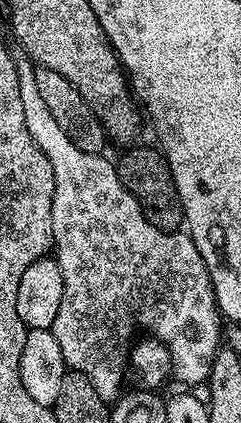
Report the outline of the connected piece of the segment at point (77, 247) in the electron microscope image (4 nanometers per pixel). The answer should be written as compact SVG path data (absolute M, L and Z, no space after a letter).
M22 56L17 59L16 65L28 136L36 140L40 152L48 156L48 164L52 164L54 191L50 219L56 257L64 276L64 296L60 300L60 312L56 312L52 329L67 367L88 376L92 388L96 388L100 397L117 399L123 389L122 369L127 369L128 355L135 341L134 333L147 330L147 335L165 343L170 350L174 378L190 386L203 385L210 377L212 360L220 348L221 342L218 341L222 338L224 322L219 315L218 304L214 301L210 273L200 252L196 252L196 244L189 233L157 230L144 216L132 192L124 188L117 165L102 154L80 152L80 148L76 148L76 144L64 136L60 124L56 124L56 119L52 117L52 112L48 112L44 99L36 89L35 63Z

